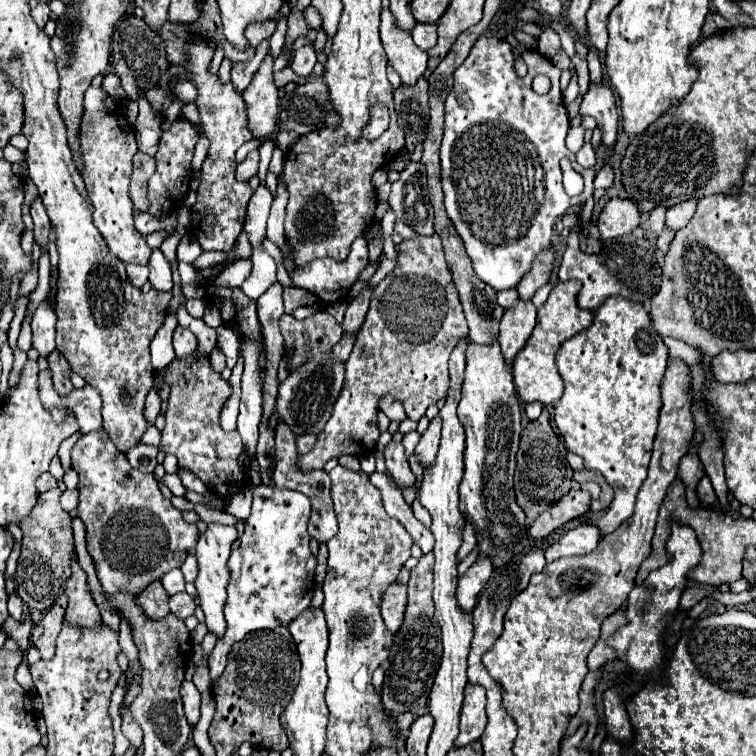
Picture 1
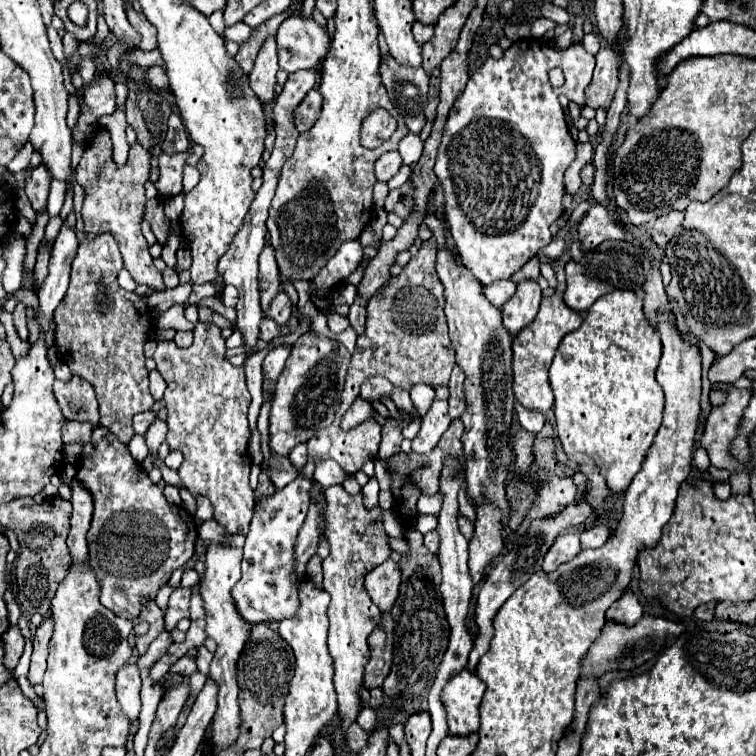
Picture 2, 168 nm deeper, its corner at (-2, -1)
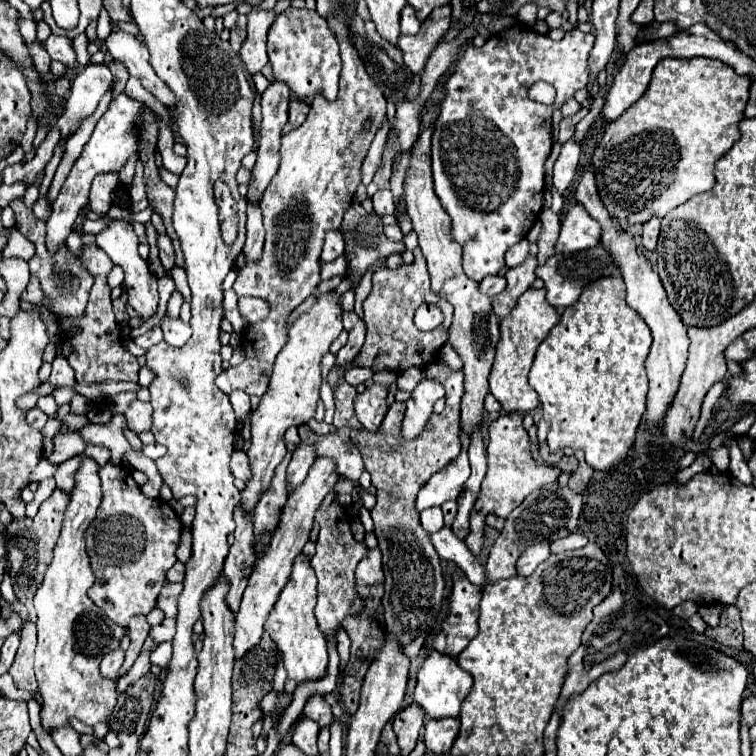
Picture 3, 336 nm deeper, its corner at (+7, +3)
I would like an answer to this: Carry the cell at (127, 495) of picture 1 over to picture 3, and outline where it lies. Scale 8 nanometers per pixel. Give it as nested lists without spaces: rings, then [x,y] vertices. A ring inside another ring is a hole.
[[[107,463],[99,469],[99,477],[103,501],[95,521],[85,533],[87,553],[95,573],[89,597],[113,623],[127,627],[133,615],[147,615],[155,607],[165,573],[177,561],[175,551],[181,535],[181,521],[169,503],[147,499],[131,473],[121,465]],[[157,505],[161,505],[161,509]]]

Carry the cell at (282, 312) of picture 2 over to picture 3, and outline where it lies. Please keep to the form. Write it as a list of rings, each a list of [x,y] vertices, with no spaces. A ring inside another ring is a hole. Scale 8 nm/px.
[[[239,297],[239,311],[247,323],[257,323],[263,317],[267,317],[267,309],[269,309],[269,305],[263,299]]]

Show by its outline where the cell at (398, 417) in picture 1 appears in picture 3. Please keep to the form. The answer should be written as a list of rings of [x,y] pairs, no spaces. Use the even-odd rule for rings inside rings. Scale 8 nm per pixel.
[[[355,365],[355,369],[349,369],[349,371],[345,373],[347,383],[353,385],[353,387],[357,387],[357,385],[363,383],[363,381],[367,381],[369,377],[373,377],[371,369],[363,369],[363,367],[359,367],[359,365]]]

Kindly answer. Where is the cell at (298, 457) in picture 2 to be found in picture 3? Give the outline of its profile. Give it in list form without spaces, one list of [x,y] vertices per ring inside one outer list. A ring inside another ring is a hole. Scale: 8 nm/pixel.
[[[287,453],[285,459],[281,461],[281,465],[277,467],[269,491],[263,493],[263,497],[259,499],[259,503],[253,511],[253,535],[255,535],[255,539],[259,539],[263,533],[275,529],[275,525],[279,521],[279,513],[287,501],[285,471],[287,471],[289,459],[291,459],[291,453]]]

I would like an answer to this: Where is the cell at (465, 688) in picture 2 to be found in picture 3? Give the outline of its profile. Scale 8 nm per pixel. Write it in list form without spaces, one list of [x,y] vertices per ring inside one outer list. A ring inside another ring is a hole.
[[[431,651],[431,655],[425,659],[425,663],[421,665],[421,669],[417,673],[417,685],[413,691],[413,699],[415,699],[415,703],[419,703],[425,709],[425,713],[431,719],[459,717],[461,703],[469,695],[471,687],[473,687],[473,677],[467,671],[463,671],[455,659],[451,659],[443,653]]]

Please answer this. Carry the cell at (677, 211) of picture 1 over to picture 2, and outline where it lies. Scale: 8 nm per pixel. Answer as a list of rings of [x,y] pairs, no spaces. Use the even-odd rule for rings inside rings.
[[[670,211],[670,213],[662,215],[662,217],[658,217],[656,225],[652,227],[652,239],[660,247],[664,247],[672,239],[674,229],[682,223],[682,219],[684,219],[684,211]]]

